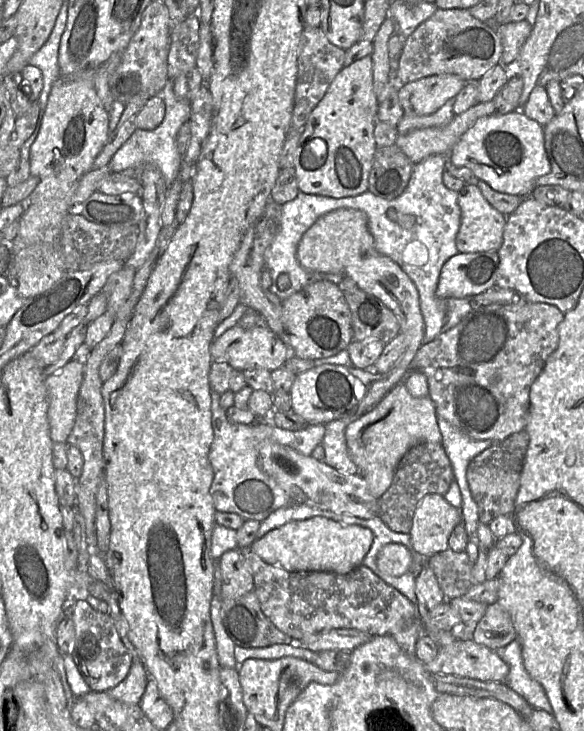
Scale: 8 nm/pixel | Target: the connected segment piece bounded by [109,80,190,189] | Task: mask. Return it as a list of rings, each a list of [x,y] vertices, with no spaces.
[[[168,80],[160,93],[165,104],[165,117],[162,123],[153,130],[136,129],[125,144],[115,153],[109,166],[112,172],[121,172],[125,169],[139,169],[145,164],[155,165],[161,172],[167,189],[176,180],[180,165],[184,158],[176,145],[176,135],[180,126],[188,122],[190,104],[188,99],[176,96],[171,80]]]

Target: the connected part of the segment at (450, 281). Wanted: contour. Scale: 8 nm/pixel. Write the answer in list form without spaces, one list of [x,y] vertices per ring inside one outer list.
[[[497,252],[457,253],[443,265],[436,289],[439,298],[471,298],[496,285]]]

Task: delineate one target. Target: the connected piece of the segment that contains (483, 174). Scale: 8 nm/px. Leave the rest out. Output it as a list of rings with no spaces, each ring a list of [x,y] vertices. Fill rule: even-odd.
[[[521,110],[492,114],[479,118],[452,148],[448,159],[457,167],[465,167],[494,190],[517,196],[531,196],[536,180],[549,174],[549,162],[543,126]]]

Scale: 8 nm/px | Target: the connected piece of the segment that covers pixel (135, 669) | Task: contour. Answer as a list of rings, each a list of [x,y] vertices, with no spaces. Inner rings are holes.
[[[140,660],[133,661],[127,676],[106,692],[124,704],[137,705],[145,692],[149,677],[143,663]]]

